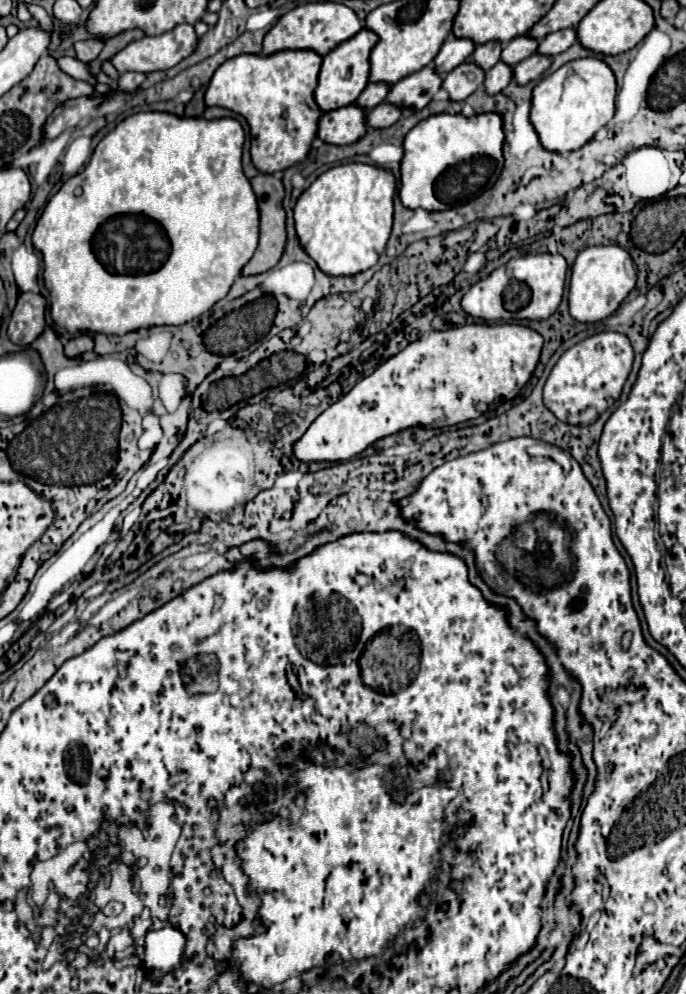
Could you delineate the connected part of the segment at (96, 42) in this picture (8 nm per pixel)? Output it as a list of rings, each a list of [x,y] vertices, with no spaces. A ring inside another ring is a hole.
[[[88,38],[88,40],[82,40],[82,42],[76,42],[74,44],[74,50],[76,50],[76,58],[82,60],[82,62],[92,62],[98,58],[100,50],[102,50],[102,42],[100,38]]]

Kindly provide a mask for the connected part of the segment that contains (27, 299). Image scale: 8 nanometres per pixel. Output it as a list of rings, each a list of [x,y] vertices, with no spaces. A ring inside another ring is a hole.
[[[36,292],[20,294],[8,326],[10,340],[20,346],[32,344],[46,326],[44,312],[46,312],[46,300],[40,294]]]

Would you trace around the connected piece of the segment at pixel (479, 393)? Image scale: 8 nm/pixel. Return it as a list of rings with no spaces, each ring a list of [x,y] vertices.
[[[474,324],[430,332],[324,410],[294,444],[294,454],[304,462],[342,462],[376,440],[412,426],[444,428],[478,418],[482,414],[478,404],[518,396],[540,360],[542,344],[536,330],[520,324]]]

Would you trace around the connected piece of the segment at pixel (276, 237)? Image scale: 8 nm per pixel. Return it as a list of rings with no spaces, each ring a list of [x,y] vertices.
[[[258,174],[252,180],[252,188],[258,196],[258,206],[260,206],[260,244],[254,252],[254,256],[250,258],[250,262],[244,266],[242,274],[260,274],[266,272],[270,268],[274,268],[278,264],[278,260],[284,254],[284,246],[286,246],[286,212],[282,206],[282,200],[286,196],[284,184],[280,178],[272,176],[272,174]]]

